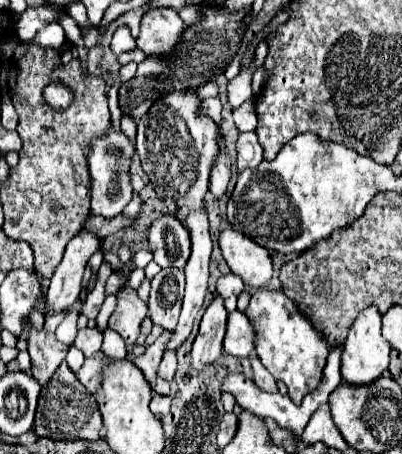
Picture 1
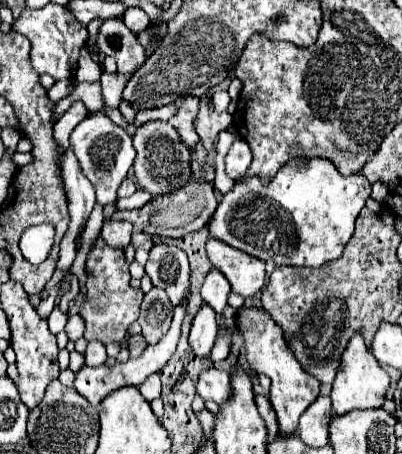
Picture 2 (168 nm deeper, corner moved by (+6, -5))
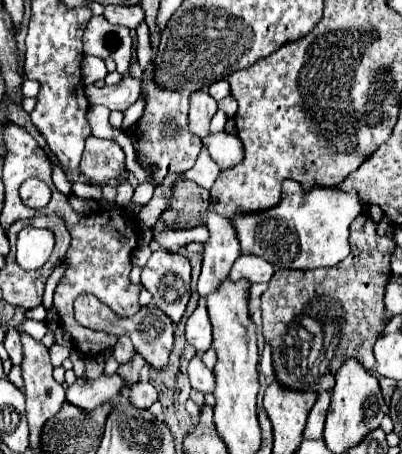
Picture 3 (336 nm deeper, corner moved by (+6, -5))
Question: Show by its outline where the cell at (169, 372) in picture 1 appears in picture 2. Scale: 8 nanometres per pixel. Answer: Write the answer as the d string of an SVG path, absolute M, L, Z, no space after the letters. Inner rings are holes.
M152 374L144 384L140 384L140 392L142 392L142 396L148 400L148 402L152 402L152 400L156 400L156 398L160 398L160 376L158 374Z

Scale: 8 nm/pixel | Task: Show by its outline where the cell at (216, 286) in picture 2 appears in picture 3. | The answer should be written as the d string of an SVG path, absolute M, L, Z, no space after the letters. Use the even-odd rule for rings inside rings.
M210 208L206 224L210 228L210 240L204 244L204 262L198 280L198 294L202 298L220 288L220 284L228 278L232 262L242 254L236 232L226 218L220 218L220 214Z

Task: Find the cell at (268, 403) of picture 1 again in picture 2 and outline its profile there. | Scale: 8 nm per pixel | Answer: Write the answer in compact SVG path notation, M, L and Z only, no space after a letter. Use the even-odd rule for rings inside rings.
M208 368L208 370L200 372L196 392L204 400L214 400L216 404L220 404L224 400L224 396L228 396L228 382L230 382L230 372L224 372L218 368Z

